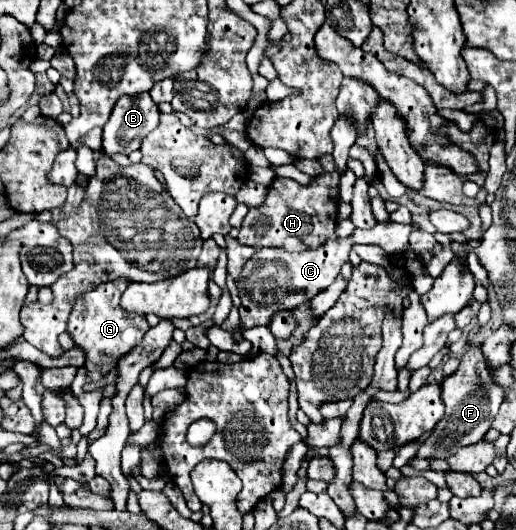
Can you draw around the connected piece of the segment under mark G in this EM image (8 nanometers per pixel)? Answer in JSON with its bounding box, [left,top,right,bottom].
[67,279,149,381]

